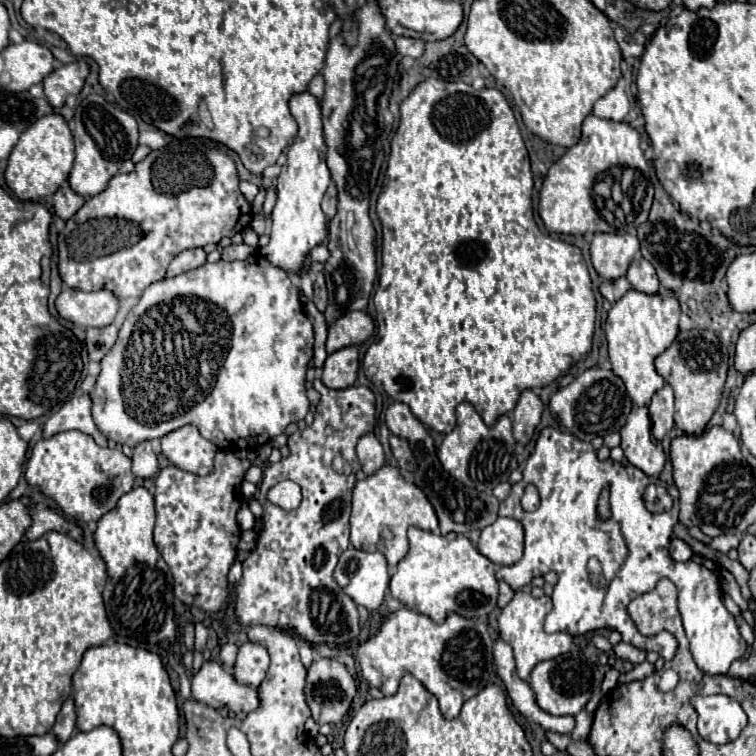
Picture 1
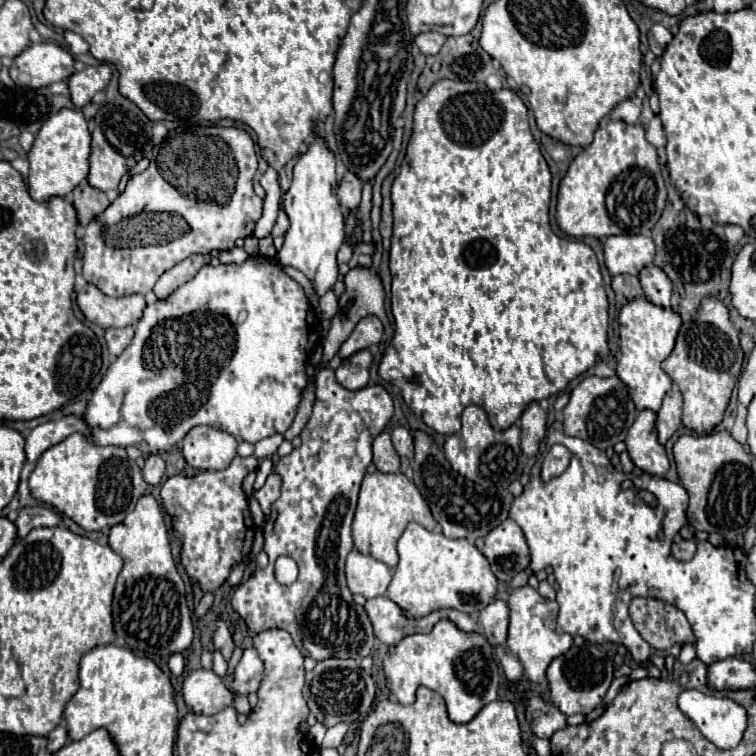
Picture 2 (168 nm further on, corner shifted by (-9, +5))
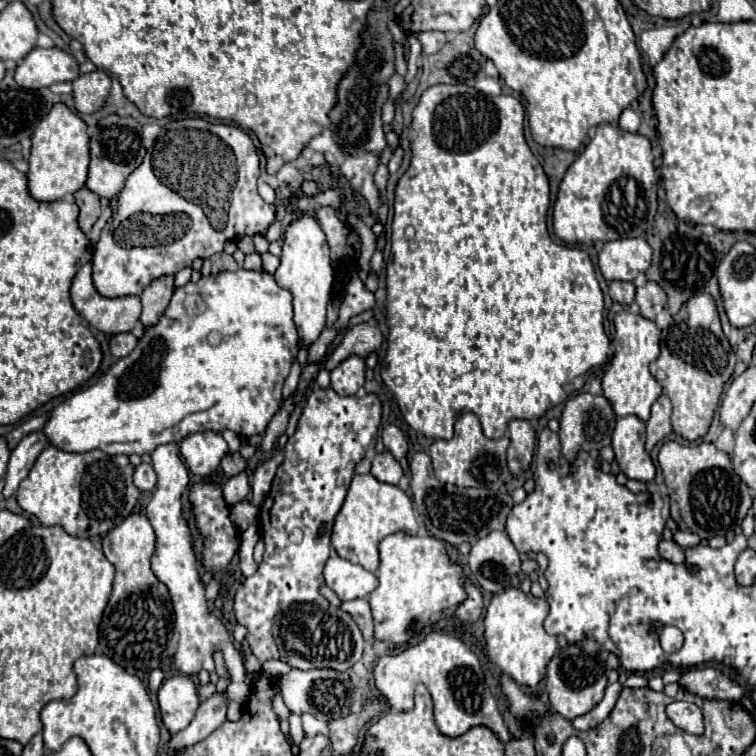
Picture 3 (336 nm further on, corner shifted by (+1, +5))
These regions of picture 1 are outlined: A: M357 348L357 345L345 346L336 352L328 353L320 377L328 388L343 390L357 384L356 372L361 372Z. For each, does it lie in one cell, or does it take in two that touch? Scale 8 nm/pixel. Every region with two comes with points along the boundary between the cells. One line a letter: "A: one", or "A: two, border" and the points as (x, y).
A: one

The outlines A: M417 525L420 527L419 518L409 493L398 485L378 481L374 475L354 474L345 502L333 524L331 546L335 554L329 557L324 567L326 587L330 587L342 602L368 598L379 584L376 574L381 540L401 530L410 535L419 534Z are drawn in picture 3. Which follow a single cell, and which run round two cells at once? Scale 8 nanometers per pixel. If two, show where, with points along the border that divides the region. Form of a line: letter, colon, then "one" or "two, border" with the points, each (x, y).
A: two, border (334, 554), (356, 562), (376, 573)

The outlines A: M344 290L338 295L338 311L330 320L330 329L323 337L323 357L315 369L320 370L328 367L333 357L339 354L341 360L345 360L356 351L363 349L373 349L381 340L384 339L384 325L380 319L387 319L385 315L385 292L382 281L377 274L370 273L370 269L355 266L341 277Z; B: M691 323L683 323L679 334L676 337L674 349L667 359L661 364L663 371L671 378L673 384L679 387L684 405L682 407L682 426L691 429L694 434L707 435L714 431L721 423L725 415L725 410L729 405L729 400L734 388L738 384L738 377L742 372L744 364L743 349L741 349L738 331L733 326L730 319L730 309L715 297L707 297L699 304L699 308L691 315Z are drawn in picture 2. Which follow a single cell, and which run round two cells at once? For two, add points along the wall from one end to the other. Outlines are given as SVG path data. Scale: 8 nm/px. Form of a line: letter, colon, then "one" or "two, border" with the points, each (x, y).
A: two, border (379, 319), (373, 314), (365, 316), (340, 345), (338, 353)
B: one

